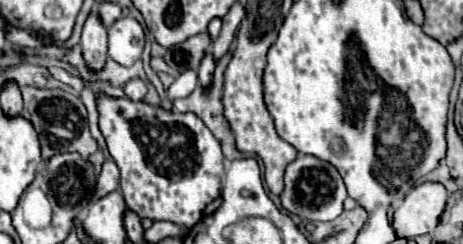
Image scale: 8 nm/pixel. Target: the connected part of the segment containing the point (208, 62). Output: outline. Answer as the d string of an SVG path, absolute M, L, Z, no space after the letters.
M205 55L203 63L199 67L199 83L201 83L201 87L205 87L205 91L209 91L213 85L213 69L215 69L213 55Z

